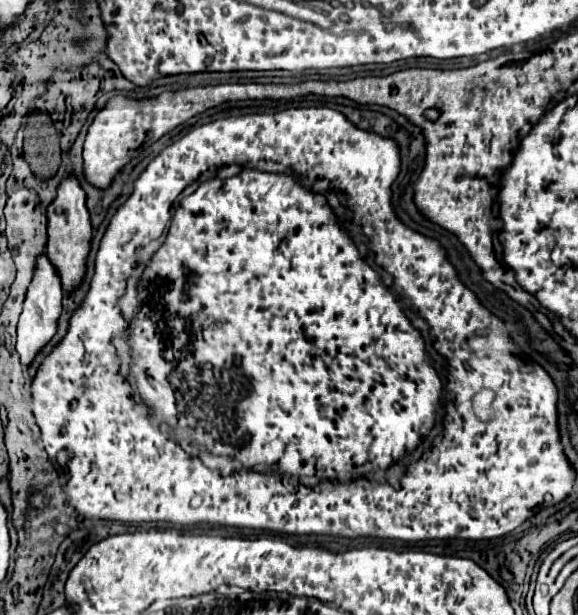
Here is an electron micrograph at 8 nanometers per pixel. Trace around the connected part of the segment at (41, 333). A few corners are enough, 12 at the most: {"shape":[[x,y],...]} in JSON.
{"shape":[[37,258],[17,326],[25,368],[55,336],[63,288]]}

